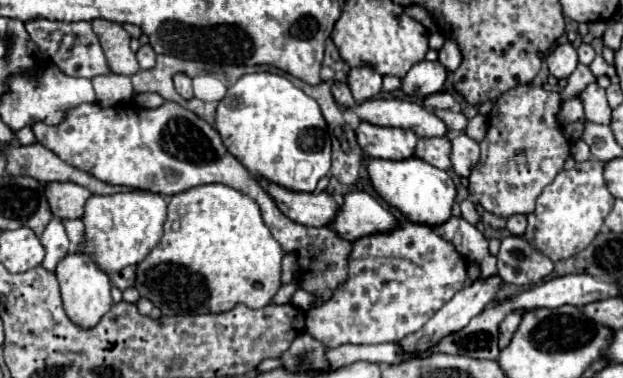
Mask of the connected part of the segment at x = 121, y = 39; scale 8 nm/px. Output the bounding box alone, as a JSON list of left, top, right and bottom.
[92,19,138,75]

